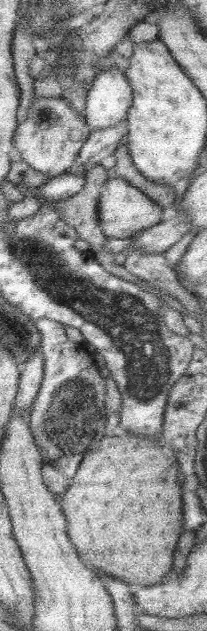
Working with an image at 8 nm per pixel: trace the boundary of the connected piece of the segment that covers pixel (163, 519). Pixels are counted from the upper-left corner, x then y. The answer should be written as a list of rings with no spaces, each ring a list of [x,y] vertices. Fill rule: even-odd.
[[[122,432],[119,436],[104,436],[98,441],[98,449],[86,453],[86,457],[82,456],[82,461],[76,469],[76,475],[70,479],[70,485],[68,489],[58,496],[58,504],[63,516],[66,517],[66,531],[68,531],[68,539],[70,543],[74,545],[74,549],[78,551],[80,559],[84,563],[90,563],[98,573],[104,573],[104,575],[110,575],[114,579],[120,579],[124,583],[130,584],[142,584],[143,586],[151,586],[164,581],[169,576],[172,559],[174,553],[174,545],[178,541],[178,535],[182,533],[182,495],[180,495],[180,483],[176,481],[178,479],[178,465],[174,461],[174,455],[172,450],[168,447],[160,445],[157,439],[147,438],[146,436],[137,436],[128,432]]]

